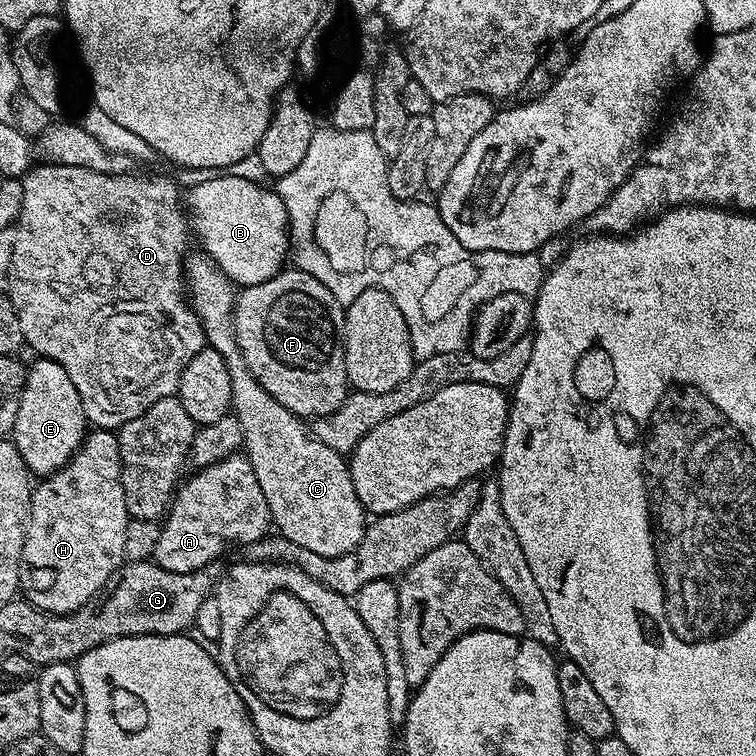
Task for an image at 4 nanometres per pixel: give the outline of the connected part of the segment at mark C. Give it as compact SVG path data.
M200 250L194 252L184 261L186 292L190 297L192 311L204 326L204 339L207 347L218 350L218 354L222 354L222 358L226 362L226 370L230 370L232 408L236 421L240 423L242 448L258 478L258 486L262 486L262 494L266 494L266 506L272 512L272 524L275 531L306 550L314 550L314 554L341 556L354 550L354 546L358 546L364 537L366 513L364 505L361 504L358 494L354 490L349 461L341 453L324 445L309 431L301 417L286 410L286 406L282 406L282 402L278 402L273 396L266 394L266 390L257 382L254 374L250 374L240 353L232 321L232 311L238 295L237 285L226 276L211 257Z

